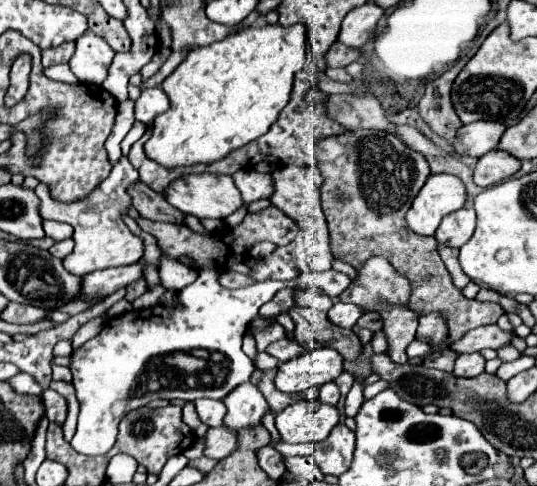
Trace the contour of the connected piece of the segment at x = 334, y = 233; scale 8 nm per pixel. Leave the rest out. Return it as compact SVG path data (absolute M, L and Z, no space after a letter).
M347 130L339 136L323 138L317 144L317 166L323 176L323 184L319 188L321 192L321 206L327 218L329 226L329 242L331 242L331 254L353 268L361 268L369 258L383 256L393 268L405 276L411 284L411 296L409 296L409 308L417 312L419 316L425 314L441 314L447 322L449 330L449 342L459 340L465 332L483 326L483 324L495 324L505 310L499 304L493 302L479 302L469 300L463 296L463 292L453 284L451 276L447 274L447 268L443 266L443 260L437 252L437 238L433 236L419 236L411 230L407 230L405 224L405 210L411 208L413 198L423 188L425 180L429 178L429 164L425 156L407 144L397 134L383 132L383 130Z

